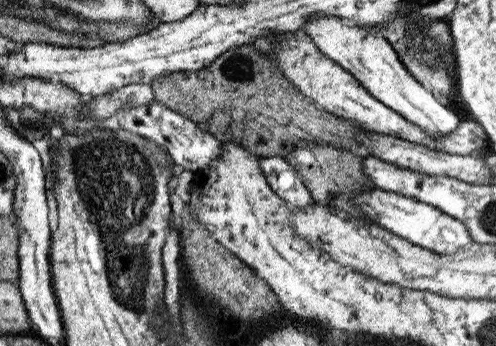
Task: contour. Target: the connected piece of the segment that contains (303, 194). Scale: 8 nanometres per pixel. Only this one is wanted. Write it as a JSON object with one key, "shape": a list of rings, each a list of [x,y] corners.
{"shape":[[[261,157],[259,164],[271,190],[286,201],[291,209],[305,208],[317,203],[294,165],[285,158]]]}

